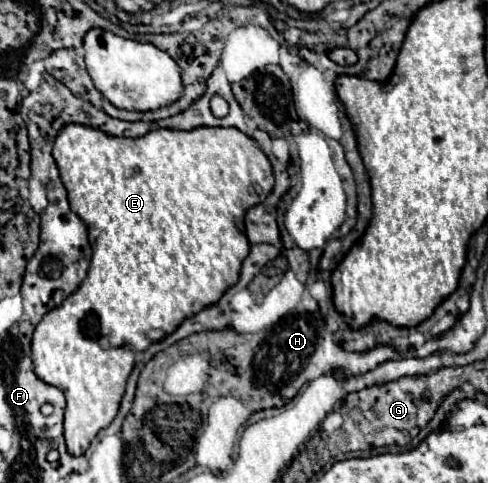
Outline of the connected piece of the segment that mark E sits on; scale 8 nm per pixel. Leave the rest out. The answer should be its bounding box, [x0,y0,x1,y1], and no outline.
[31,124,275,456]

